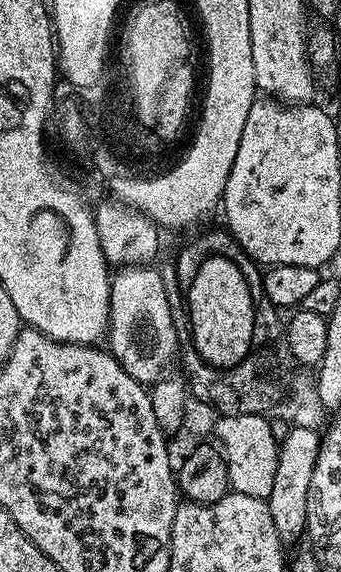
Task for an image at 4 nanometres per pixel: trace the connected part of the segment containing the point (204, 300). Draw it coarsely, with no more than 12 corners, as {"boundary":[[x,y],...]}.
{"boundary":[[211,254],[185,292],[193,347],[230,368],[254,347],[255,292]]}

